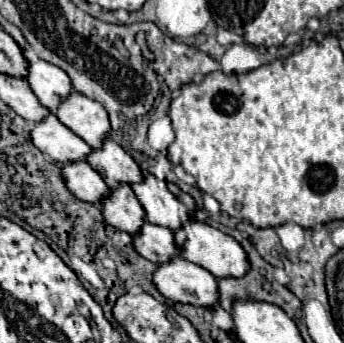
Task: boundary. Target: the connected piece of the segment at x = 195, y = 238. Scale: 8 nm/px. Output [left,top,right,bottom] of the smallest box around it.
[175,221,247,279]

